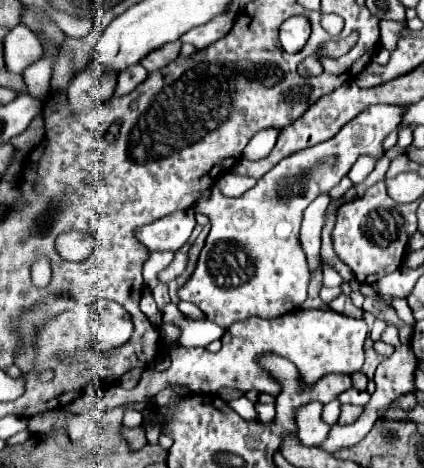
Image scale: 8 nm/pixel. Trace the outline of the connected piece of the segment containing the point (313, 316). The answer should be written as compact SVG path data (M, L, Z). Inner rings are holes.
M296 309L294 313L274 319L248 317L248 321L236 321L236 325L226 329L222 337L222 349L218 353L210 353L202 347L176 347L170 351L172 363L166 371L156 371L154 367L144 369L140 383L130 391L112 385L112 407L132 401L148 401L168 383L186 385L192 393L200 395L216 393L222 387L234 387L240 391L256 389L276 397L282 391L282 385L258 361L266 353L274 353L292 361L298 369L300 387L312 387L322 375L334 371L354 373L362 369L365 362L364 335L367 333L365 321L342 317L332 309Z

